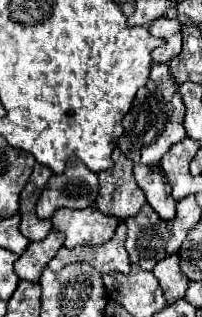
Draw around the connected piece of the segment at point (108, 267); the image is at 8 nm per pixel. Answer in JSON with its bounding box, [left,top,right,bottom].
[48,222,130,274]

